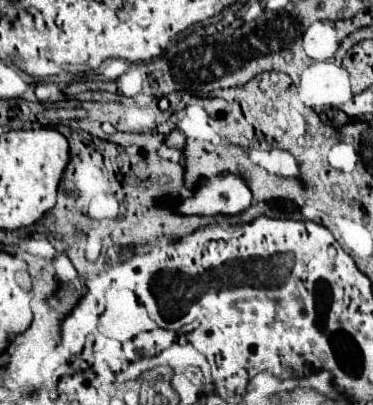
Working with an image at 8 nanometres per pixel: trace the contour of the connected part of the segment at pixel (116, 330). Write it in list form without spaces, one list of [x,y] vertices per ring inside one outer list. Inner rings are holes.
[[[106,289],[106,309],[100,313],[98,331],[114,341],[130,343],[142,333],[160,329],[158,323],[149,318],[146,307],[138,301],[134,289]]]

